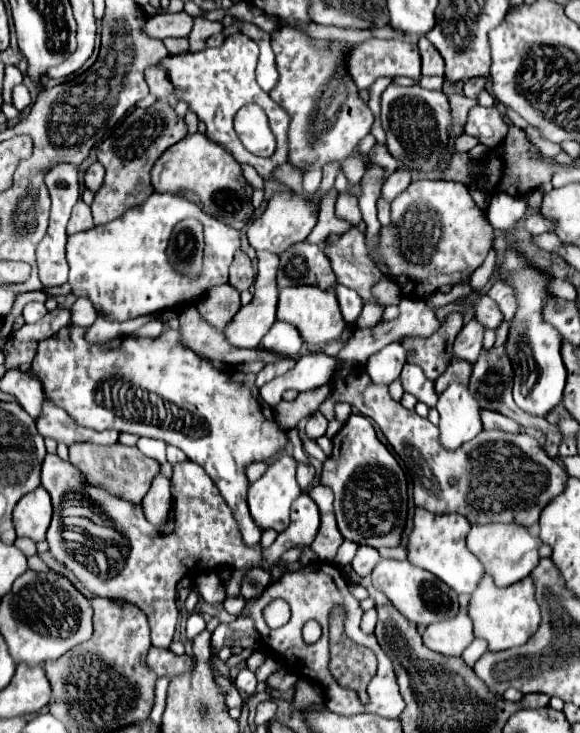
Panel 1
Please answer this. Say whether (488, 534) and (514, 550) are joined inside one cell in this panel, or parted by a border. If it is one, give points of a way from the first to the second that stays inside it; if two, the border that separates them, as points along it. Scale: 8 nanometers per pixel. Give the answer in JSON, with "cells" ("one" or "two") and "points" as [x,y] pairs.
{"cells":"one","points":[[502,539]]}

